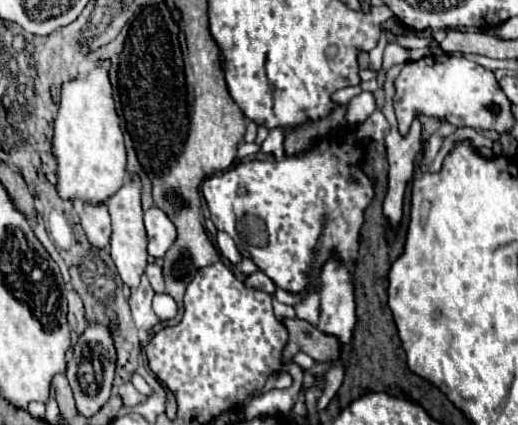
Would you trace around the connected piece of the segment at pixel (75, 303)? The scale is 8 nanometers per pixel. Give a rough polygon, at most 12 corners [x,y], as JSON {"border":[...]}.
{"border":[[67,291],[67,321],[79,335],[87,319],[77,291]]}

